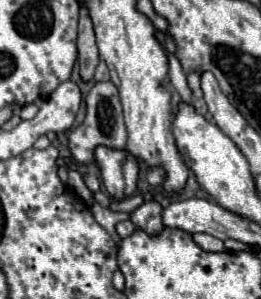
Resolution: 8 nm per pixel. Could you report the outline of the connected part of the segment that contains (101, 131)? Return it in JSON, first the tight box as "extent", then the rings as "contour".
{"extent":[70,82,126,164],"contour":[[[94,82],[92,90],[86,96],[84,124],[70,134],[72,156],[82,164],[94,162],[92,152],[98,144],[104,144],[110,148],[124,148],[126,146],[126,126],[124,126],[124,116],[122,116],[122,104],[120,104],[118,90],[112,82]]]}

